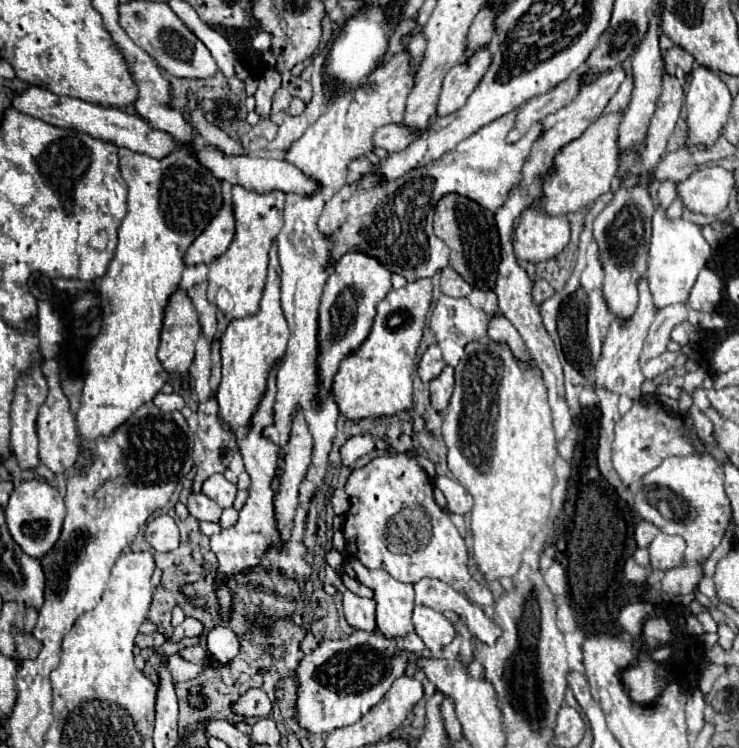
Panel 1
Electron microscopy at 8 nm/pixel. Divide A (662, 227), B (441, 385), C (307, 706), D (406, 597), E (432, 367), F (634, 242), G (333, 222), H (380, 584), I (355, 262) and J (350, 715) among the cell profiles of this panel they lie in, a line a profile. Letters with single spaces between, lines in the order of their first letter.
A
B
C J
D H
E
F
G
I

